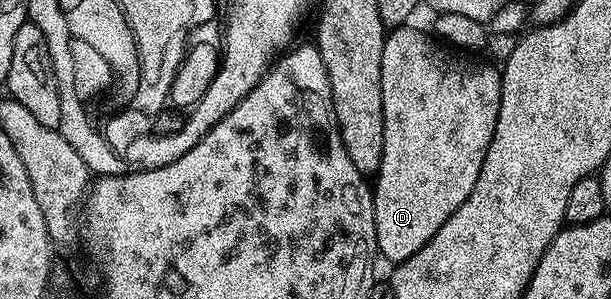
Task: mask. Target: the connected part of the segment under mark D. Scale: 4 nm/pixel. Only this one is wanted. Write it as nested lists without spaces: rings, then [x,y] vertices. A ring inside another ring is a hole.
[[[407,24],[391,30],[382,47],[384,142],[380,172],[374,177],[372,206],[377,250],[391,263],[410,259],[410,255],[426,247],[438,227],[466,203],[474,183],[478,183],[490,139],[494,139],[500,106],[501,70],[497,66],[495,69],[491,60],[479,61],[479,56],[449,47],[431,32],[412,28]]]

